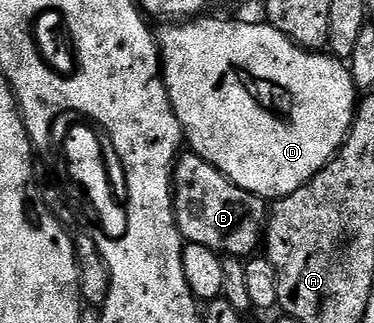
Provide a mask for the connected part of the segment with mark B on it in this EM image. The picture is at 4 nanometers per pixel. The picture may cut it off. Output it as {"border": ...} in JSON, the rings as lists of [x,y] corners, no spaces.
{"border":[[[188,150],[177,159],[174,169],[174,207],[176,210],[176,225],[185,241],[198,246],[206,246],[210,250],[223,254],[228,258],[248,258],[255,248],[259,249],[266,227],[266,204],[259,196],[250,194],[230,182],[214,166]]]}

